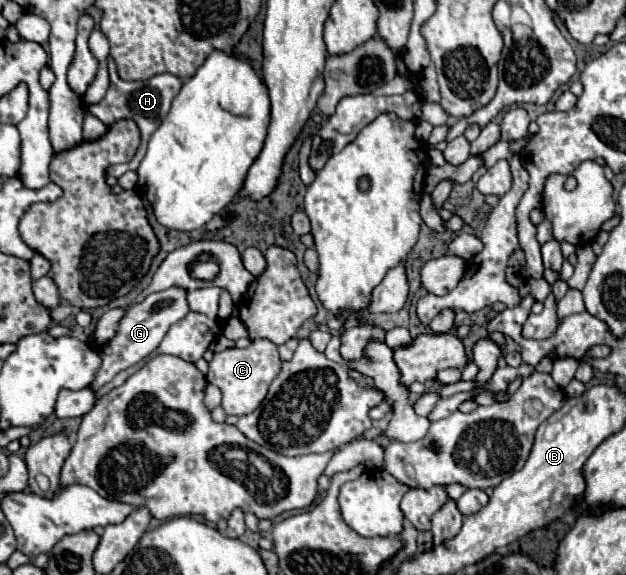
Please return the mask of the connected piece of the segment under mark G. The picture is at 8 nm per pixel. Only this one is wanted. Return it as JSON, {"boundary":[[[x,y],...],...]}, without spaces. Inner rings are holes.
{"boundary":[[[172,287],[172,289],[166,289],[166,291],[150,293],[144,301],[128,305],[124,315],[122,315],[122,319],[120,319],[120,323],[118,323],[116,335],[106,345],[98,347],[98,355],[102,359],[102,365],[100,365],[98,373],[96,373],[90,389],[92,391],[100,389],[102,385],[110,383],[114,379],[114,375],[118,375],[120,371],[128,369],[130,365],[136,365],[144,357],[148,357],[160,345],[160,341],[168,333],[170,325],[180,321],[188,311],[190,311],[190,307],[186,303],[186,291],[180,289],[180,287]]]}

